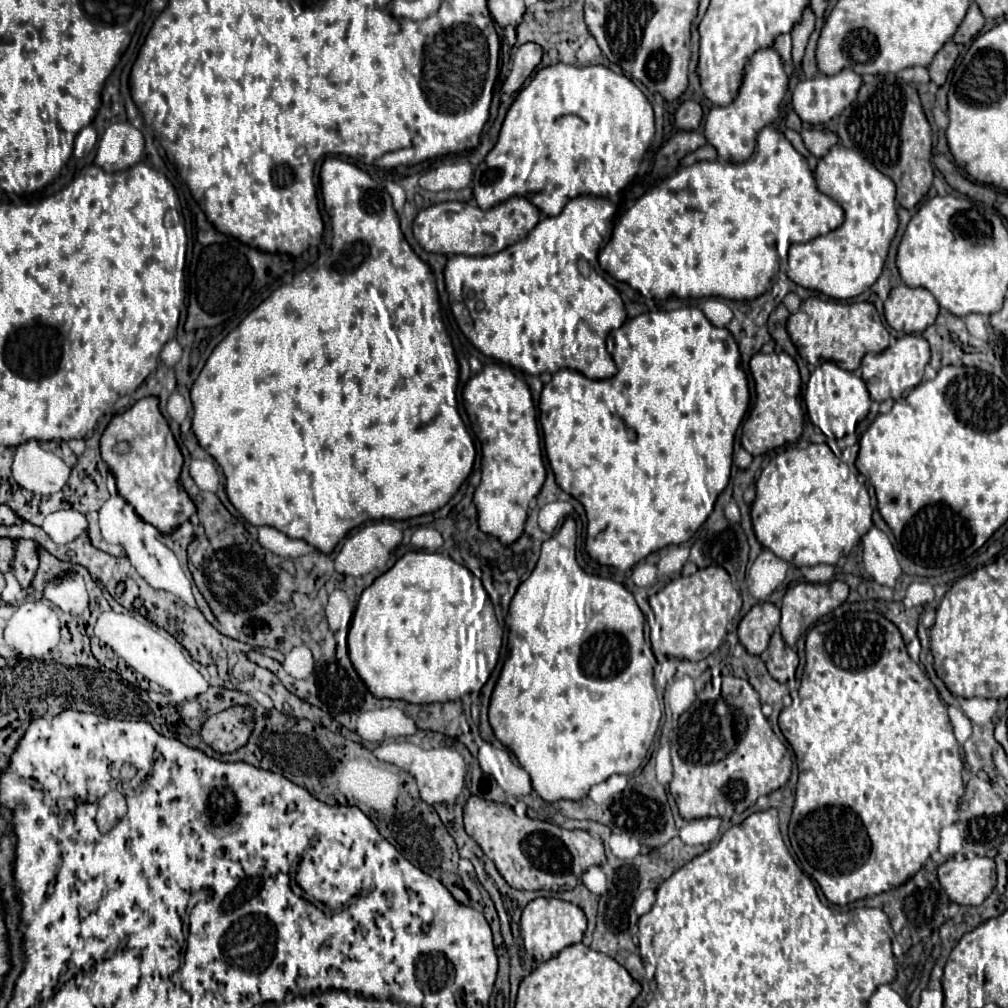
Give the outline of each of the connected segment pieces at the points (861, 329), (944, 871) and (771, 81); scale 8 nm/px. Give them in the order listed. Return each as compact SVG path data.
M817 296L807 298L797 312L787 320L787 332L797 346L803 360L813 366L821 362L833 362L843 370L855 372L861 364L861 358L867 352L881 352L889 346L889 332L885 330L877 310L869 302L841 304L831 300L819 300Z
M949 858L937 868L939 882L949 900L959 906L979 906L995 886L995 862L991 858Z
M773 46L759 50L749 68L745 70L739 96L729 106L713 106L705 118L705 138L713 144L719 156L727 162L745 162L755 152L757 134L771 122L779 118L781 102L787 94L789 76L785 72L785 62Z

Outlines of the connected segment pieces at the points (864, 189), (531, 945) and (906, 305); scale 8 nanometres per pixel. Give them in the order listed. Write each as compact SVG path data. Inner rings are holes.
M835 144L829 154L825 154L817 168L815 168L815 180L817 180L817 188L827 194L829 198L833 198L835 202L841 204L841 208L845 210L845 222L825 234L825 236L817 236L805 244L793 244L789 248L789 270L787 276L789 280L793 280L795 284L809 288L809 290L817 290L827 294L829 298L835 300L847 300L847 298L855 298L861 292L865 292L879 276L891 246L891 240L895 238L899 220L897 220L897 210L895 210L895 184L889 176L885 176L883 172L879 172L873 164L869 164L857 150L845 148L843 144Z
M535 898L531 900L523 914L521 914L521 938L523 946L529 956L533 956L537 962L545 962L553 956L557 956L563 948L581 942L583 934L587 930L587 918L583 910L571 902L559 900L559 898Z
M899 284L885 300L885 318L893 330L923 332L939 314L939 304L925 288L909 288Z

